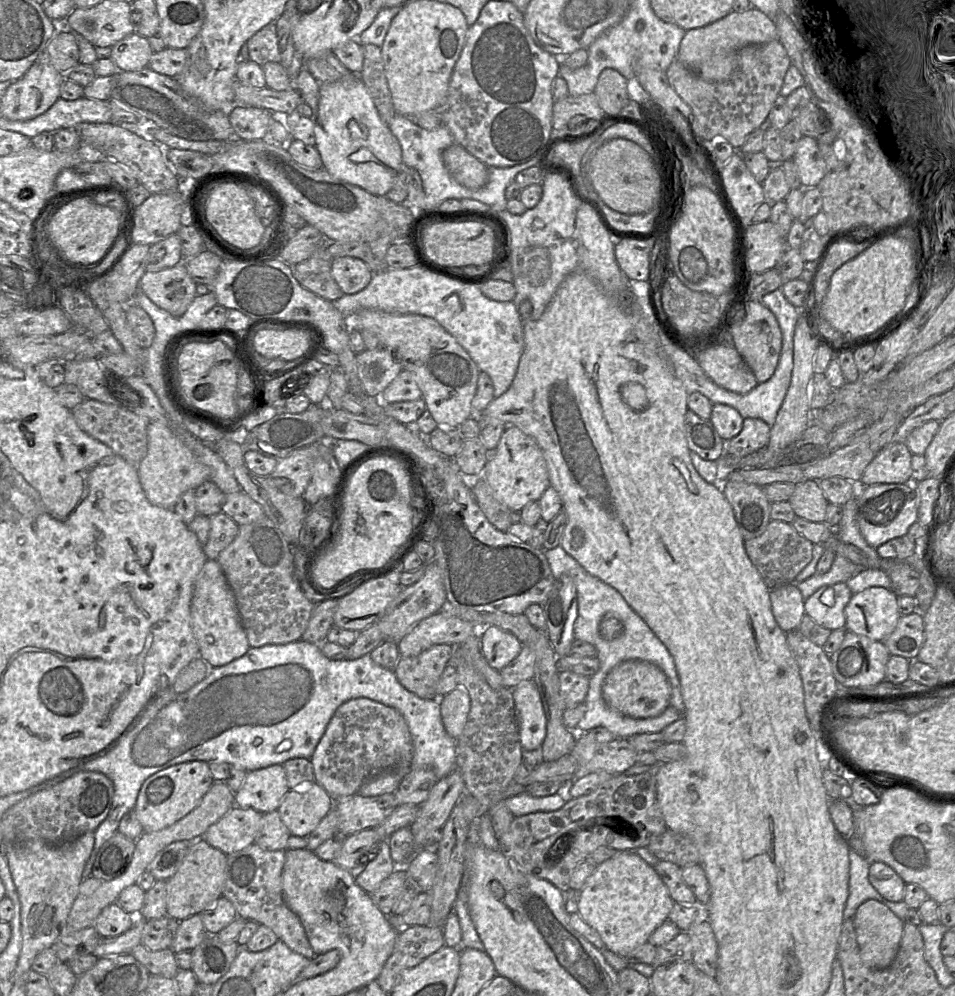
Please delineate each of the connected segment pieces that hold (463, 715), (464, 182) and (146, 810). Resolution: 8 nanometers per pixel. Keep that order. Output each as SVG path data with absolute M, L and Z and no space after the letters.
M459 686L440 699L441 717L446 732L457 739L463 732L470 710L467 690Z
M459 144L446 148L442 153L442 159L446 169L460 185L477 190L488 182L488 166Z
M191 761L170 766L143 783L134 812L145 832L156 832L175 824L194 810L214 783L209 764Z

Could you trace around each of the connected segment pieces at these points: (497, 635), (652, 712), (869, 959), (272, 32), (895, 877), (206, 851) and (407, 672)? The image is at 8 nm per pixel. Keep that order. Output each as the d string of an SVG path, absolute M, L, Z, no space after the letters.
M495 625L480 630L481 650L490 666L499 671L522 650L522 642L511 632Z
M626 660L618 663L607 674L602 695L610 707L624 715L650 718L659 716L669 707L671 686L667 676L655 664L644 660Z
M873 899L863 902L852 920L863 962L871 968L887 968L898 953L905 921Z
M274 22L264 26L247 41L249 59L262 66L267 62L280 63L281 54Z
M871 862L869 881L872 886L889 901L902 901L905 894L905 881L884 862Z
M204 839L191 841L187 855L177 872L166 880L167 915L182 921L209 909L223 895L227 855Z
M437 644L417 656L401 656L394 668L397 680L422 699L437 699L437 684L455 646Z

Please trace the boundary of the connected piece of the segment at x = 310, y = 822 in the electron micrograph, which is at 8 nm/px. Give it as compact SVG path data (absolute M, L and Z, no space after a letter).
M314 780L288 791L276 812L291 835L307 837L334 805L330 794Z

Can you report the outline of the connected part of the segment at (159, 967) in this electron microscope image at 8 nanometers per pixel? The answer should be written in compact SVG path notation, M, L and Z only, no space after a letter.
M140 944L134 947L130 953L147 968L151 975L174 978L179 971L175 953L170 948L152 951Z

